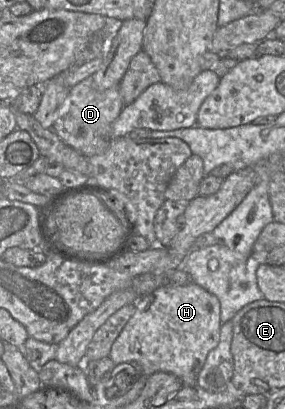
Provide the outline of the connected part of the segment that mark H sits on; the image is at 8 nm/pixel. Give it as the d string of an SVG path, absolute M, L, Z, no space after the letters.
M194 282L161 286L137 300L135 312L114 341L109 357L115 365L137 362L147 376L167 372L177 376L183 386L196 386L208 353L219 343L220 310L218 298Z

